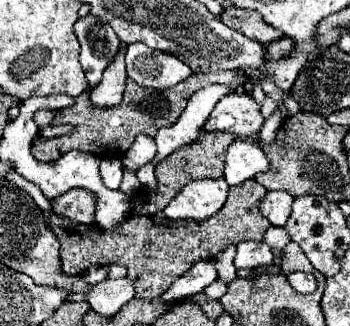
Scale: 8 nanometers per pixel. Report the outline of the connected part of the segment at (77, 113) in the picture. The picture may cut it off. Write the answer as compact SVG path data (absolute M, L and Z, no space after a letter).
M200 72L200 74L192 74L190 78L180 82L182 90L178 92L172 88L168 88L168 90L142 88L132 78L128 78L126 90L124 90L124 102L120 102L118 106L110 106L110 108L96 108L90 102L92 88L88 88L84 94L80 94L76 98L74 106L60 110L52 122L52 124L74 124L76 132L72 132L68 136L60 136L60 138L36 136L32 142L32 156L40 162L52 162L70 150L80 150L80 152L92 152L94 156L100 156L100 158L122 158L138 134L146 134L146 136L154 138L160 128L172 126L178 120L178 116L182 114L182 110L186 108L188 98L196 90L204 88L206 84L232 84L232 82L236 82L234 72L208 72L208 74Z

